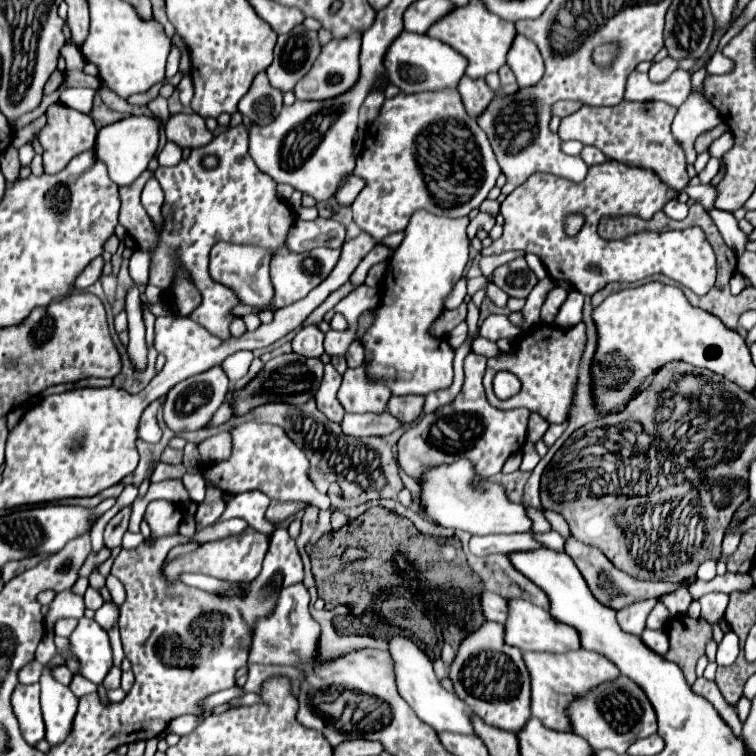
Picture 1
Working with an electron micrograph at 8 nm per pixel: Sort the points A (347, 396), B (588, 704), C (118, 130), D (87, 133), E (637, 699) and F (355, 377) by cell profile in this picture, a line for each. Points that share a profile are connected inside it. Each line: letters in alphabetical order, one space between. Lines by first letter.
A F
B E
C
D

